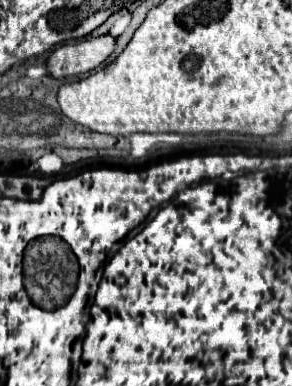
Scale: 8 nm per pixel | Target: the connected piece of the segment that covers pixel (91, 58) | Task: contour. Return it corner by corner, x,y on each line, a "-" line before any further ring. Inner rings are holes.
104,34
98,38
84,38
78,42
64,44
50,54
48,72
54,78
90,72
98,68
100,64
104,64
104,60
114,52
116,40
118,38

